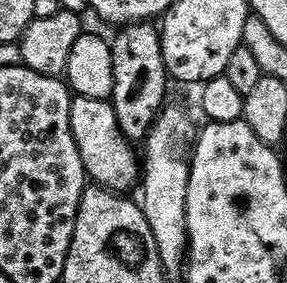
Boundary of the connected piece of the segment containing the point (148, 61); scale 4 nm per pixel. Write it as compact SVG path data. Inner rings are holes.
M136 20L133 24L122 25L114 37L110 37L109 43L113 54L113 90L111 91L111 105L117 114L117 126L121 126L121 134L132 142L146 141L149 130L153 126L155 117L159 115L160 108L164 107L163 95L167 92L169 77L167 67L163 61L163 51L159 41L160 29L154 28L154 23L146 20Z

